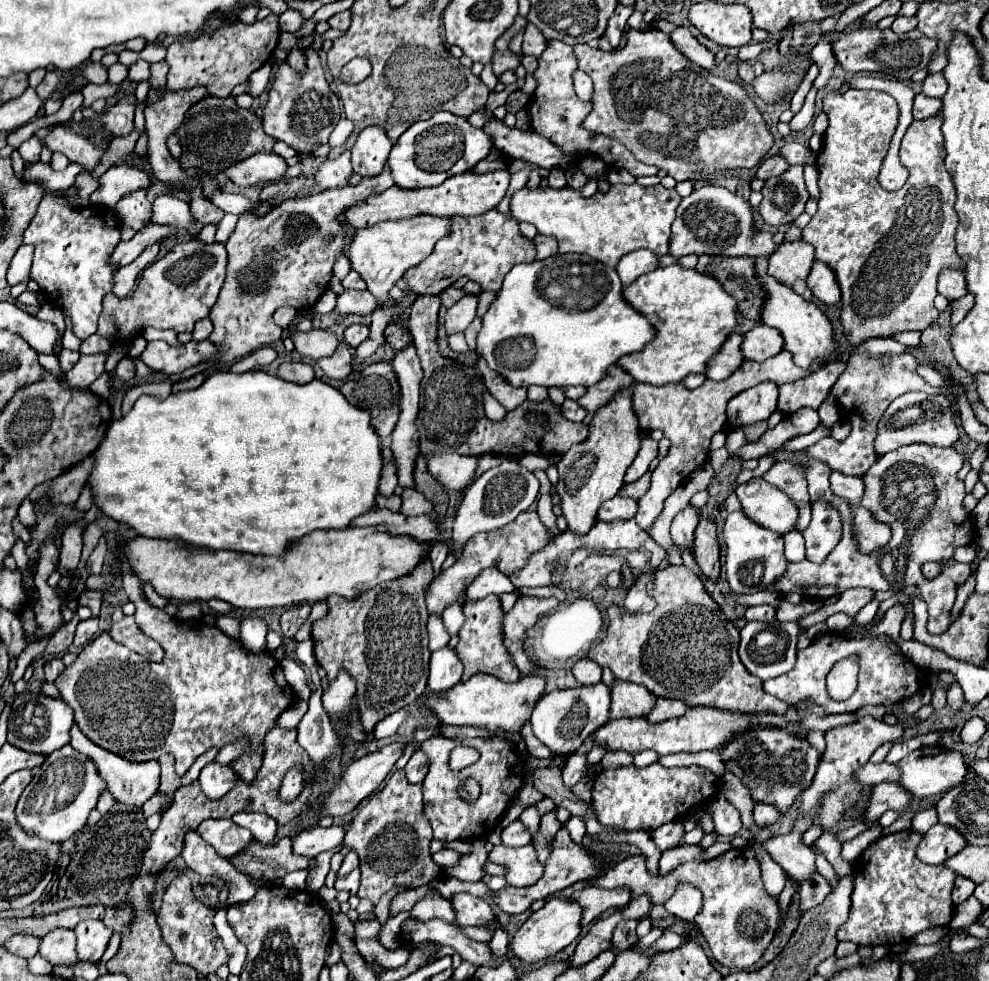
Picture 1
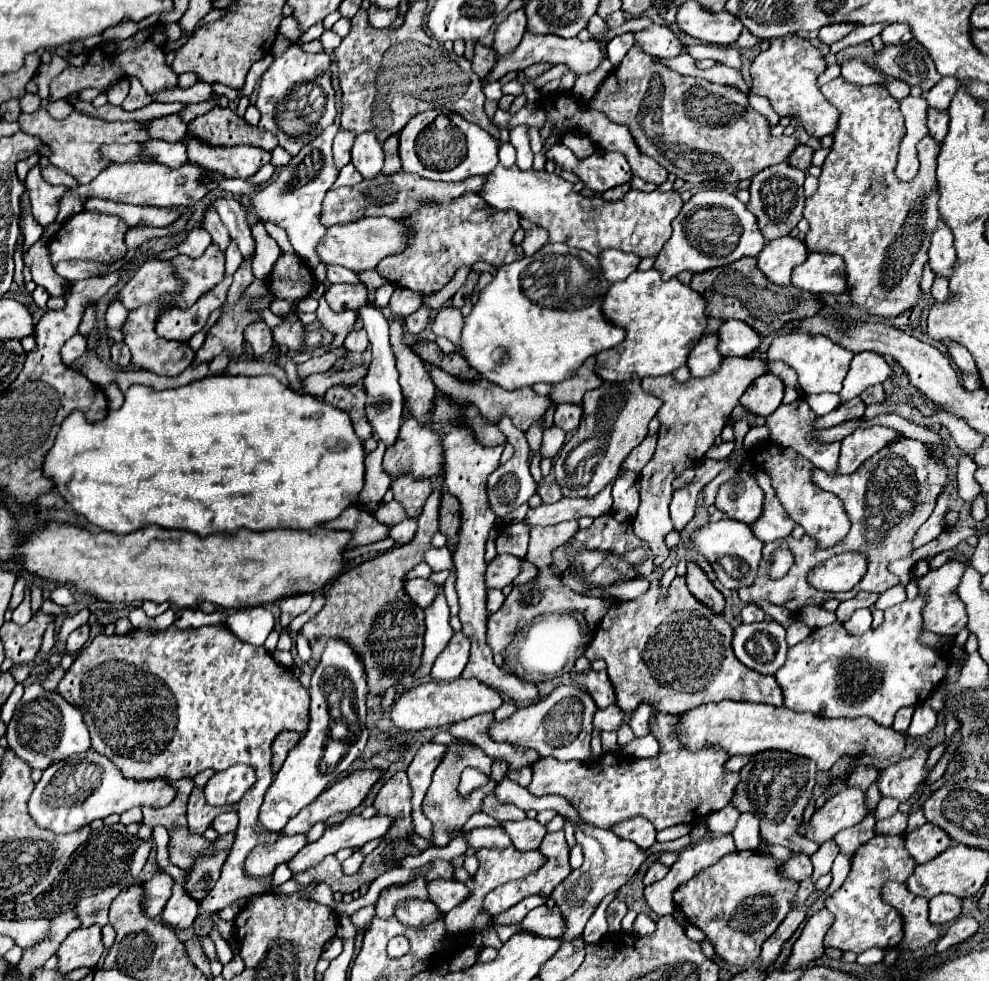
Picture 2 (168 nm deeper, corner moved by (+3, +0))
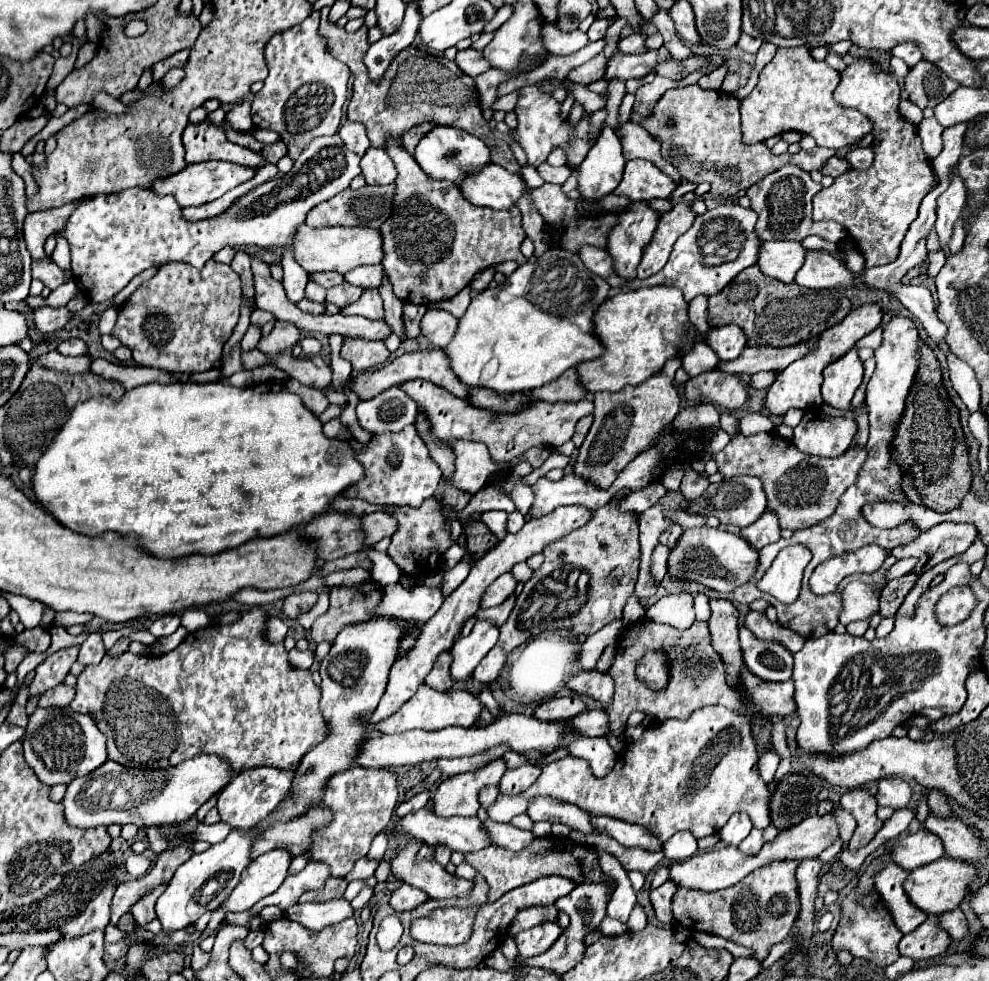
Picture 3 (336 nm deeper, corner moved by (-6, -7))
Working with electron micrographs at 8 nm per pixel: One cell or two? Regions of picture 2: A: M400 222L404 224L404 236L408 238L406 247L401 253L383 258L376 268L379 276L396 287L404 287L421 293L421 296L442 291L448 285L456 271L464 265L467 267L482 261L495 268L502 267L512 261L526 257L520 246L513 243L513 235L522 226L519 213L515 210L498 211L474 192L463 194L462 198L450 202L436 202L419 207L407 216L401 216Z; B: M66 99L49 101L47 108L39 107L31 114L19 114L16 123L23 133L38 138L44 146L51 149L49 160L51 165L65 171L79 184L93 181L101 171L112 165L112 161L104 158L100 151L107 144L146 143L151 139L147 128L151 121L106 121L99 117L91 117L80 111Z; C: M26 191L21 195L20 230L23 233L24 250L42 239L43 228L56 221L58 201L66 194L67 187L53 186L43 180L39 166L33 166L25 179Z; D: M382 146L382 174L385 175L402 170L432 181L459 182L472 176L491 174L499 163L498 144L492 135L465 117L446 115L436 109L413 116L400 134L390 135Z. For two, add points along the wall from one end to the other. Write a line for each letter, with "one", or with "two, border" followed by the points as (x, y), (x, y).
A: one
B: two, border (46, 108), (54, 118), (60, 119), (73, 110)
C: two, border (26, 190), (32, 216), (44, 227)
D: two, border (400, 134), (398, 155), (402, 169)

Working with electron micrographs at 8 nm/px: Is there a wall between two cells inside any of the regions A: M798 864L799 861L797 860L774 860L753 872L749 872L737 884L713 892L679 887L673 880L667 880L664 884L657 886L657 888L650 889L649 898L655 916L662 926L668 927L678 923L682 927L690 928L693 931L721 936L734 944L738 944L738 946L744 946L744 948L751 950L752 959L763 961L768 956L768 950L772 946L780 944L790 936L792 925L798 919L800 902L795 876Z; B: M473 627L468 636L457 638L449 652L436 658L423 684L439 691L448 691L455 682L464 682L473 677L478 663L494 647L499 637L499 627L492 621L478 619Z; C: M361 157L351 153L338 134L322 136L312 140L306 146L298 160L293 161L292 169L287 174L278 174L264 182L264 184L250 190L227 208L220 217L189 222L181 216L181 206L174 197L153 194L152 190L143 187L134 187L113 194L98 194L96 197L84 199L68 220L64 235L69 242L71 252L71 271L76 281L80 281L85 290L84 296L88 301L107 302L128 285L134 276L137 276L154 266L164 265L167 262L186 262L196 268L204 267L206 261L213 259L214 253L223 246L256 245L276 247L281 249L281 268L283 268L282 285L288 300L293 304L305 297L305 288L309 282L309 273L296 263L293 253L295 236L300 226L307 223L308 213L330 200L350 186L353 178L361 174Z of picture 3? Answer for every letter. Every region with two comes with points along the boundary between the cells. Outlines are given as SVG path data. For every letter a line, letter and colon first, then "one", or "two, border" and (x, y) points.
A: two, border (679, 887), (672, 896), (672, 918), (674, 922)
B: two, border (449, 652), (448, 676), (454, 683)
C: one

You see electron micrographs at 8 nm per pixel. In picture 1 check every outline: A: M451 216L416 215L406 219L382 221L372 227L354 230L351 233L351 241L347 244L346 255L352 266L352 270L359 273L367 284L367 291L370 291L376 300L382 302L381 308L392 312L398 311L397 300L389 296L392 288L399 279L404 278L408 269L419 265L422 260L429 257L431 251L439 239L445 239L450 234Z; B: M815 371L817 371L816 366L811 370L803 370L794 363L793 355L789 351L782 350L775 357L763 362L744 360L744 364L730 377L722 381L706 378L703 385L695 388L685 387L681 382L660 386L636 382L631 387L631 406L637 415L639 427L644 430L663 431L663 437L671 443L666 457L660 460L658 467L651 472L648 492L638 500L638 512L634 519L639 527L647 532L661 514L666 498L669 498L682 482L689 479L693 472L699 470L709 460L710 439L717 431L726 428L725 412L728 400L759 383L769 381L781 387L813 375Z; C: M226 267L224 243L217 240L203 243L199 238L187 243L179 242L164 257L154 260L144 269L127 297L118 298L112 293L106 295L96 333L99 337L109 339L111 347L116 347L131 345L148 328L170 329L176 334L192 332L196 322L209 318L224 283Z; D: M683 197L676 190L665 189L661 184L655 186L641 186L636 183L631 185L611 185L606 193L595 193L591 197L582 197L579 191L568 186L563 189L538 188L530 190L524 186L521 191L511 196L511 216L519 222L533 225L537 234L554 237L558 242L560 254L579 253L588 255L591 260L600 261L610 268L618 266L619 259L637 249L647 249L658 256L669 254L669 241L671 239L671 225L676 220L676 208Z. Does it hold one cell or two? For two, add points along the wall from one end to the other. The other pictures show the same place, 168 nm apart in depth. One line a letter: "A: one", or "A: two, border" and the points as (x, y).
A: one
B: one
C: one
D: one

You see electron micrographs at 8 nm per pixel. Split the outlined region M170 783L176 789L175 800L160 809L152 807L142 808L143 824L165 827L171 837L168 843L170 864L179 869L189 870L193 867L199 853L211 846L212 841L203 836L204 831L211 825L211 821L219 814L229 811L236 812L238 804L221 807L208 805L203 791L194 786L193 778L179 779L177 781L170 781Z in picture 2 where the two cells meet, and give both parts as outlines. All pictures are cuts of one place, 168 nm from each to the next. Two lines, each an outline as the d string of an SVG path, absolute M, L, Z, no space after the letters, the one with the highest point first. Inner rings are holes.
M193 778L179 779L170 783L176 789L175 800L160 809L142 808L143 824L165 827L171 837L168 843L170 864L179 869L189 870L199 853L210 847L212 841L189 830L186 809L194 788Z
M194 786L191 796L188 799L186 817L189 830L196 835L203 836L204 831L211 825L211 821L219 814L229 811L237 811L238 804L230 806L212 806L208 805L206 797L201 789Z

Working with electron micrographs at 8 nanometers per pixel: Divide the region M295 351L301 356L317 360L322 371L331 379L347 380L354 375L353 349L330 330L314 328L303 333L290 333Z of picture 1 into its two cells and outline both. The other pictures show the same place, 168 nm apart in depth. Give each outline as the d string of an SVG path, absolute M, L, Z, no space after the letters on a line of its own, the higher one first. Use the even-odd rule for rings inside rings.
M314 328L306 333L294 330L290 335L293 339L295 351L301 356L315 360L334 354L342 342L330 330L321 328Z
M345 341L339 344L338 349L329 357L322 357L317 360L317 364L322 368L322 371L331 379L339 381L347 380L354 375L353 372L353 349L351 349Z

